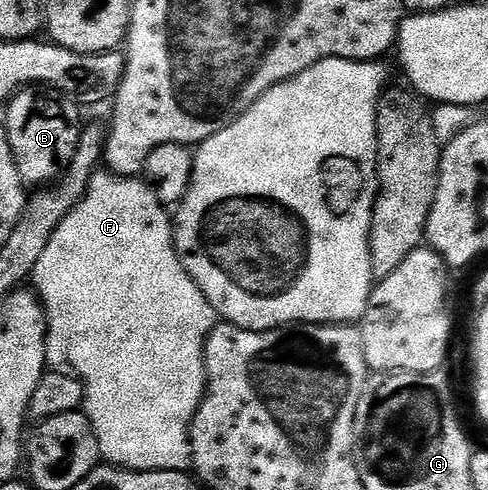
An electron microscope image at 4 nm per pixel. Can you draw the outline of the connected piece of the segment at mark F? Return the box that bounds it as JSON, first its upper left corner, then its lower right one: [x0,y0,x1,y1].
[33,172,217,470]

